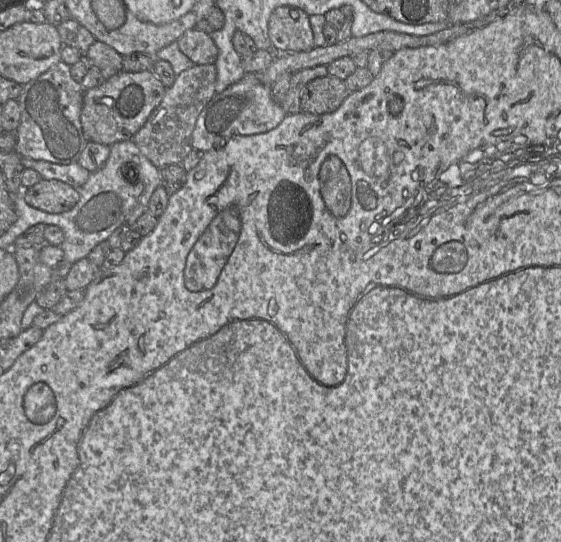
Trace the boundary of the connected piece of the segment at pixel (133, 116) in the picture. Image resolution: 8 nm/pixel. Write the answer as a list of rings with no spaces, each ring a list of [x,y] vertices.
[[[121,70],[100,85],[85,90],[80,120],[86,140],[111,146],[132,139],[160,104],[165,91],[166,87],[151,70]]]

